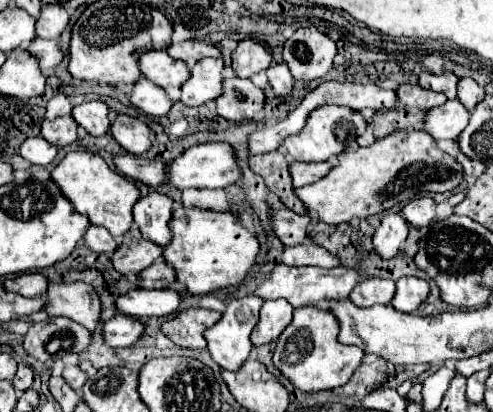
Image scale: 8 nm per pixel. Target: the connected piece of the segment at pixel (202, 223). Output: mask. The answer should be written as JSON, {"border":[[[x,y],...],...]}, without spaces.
{"border":[[[201,207],[175,209],[171,219],[171,243],[163,249],[163,257],[177,271],[177,281],[185,283],[189,293],[205,295],[223,287],[237,287],[257,265],[261,251],[259,239],[249,231],[233,211],[211,211]]]}

